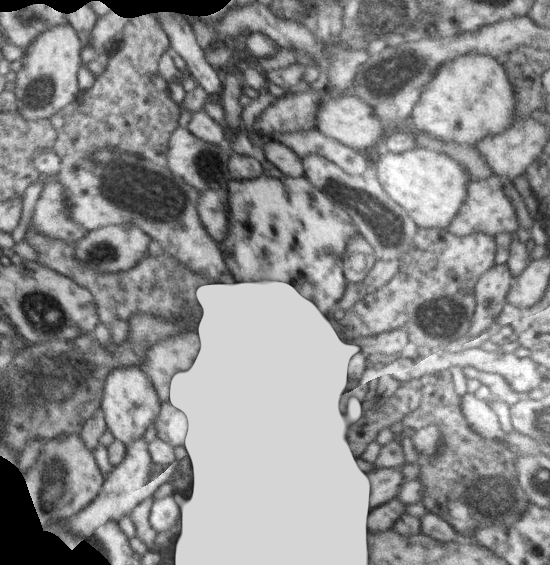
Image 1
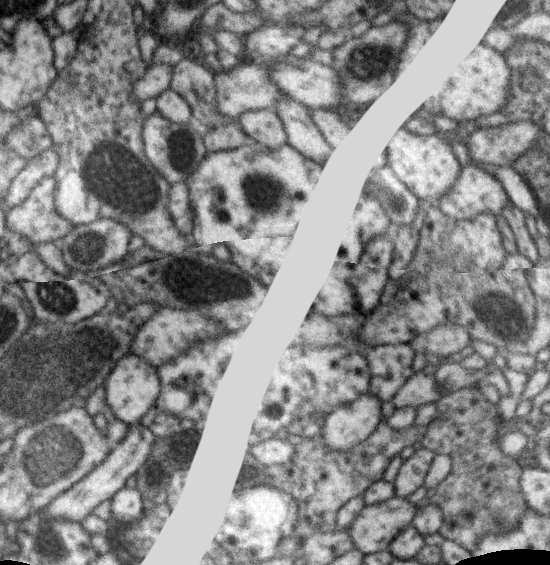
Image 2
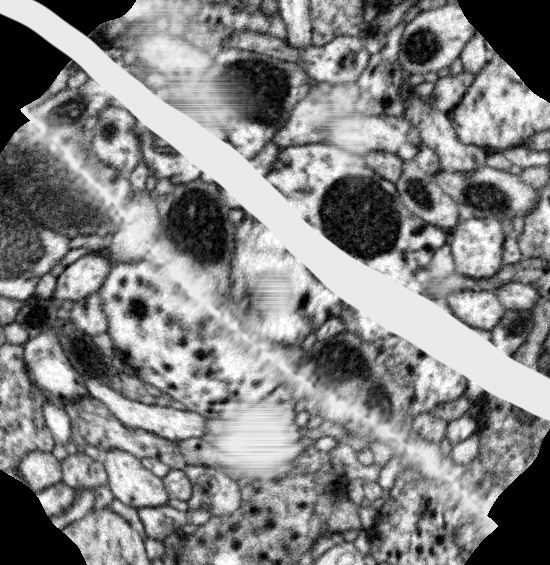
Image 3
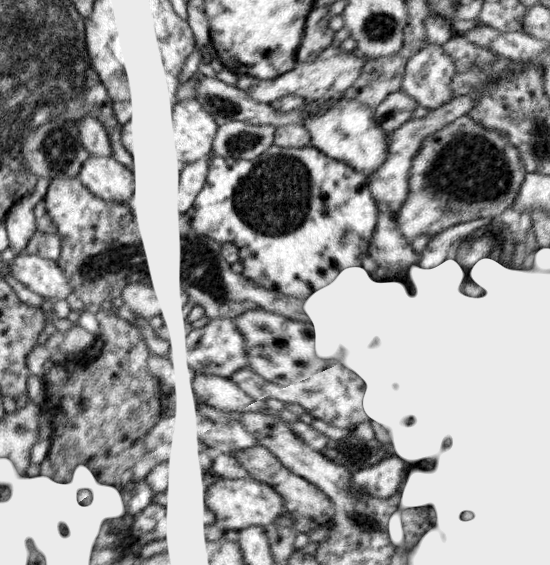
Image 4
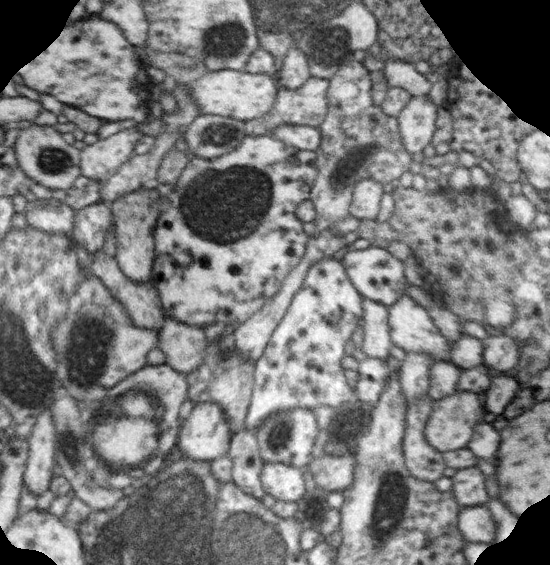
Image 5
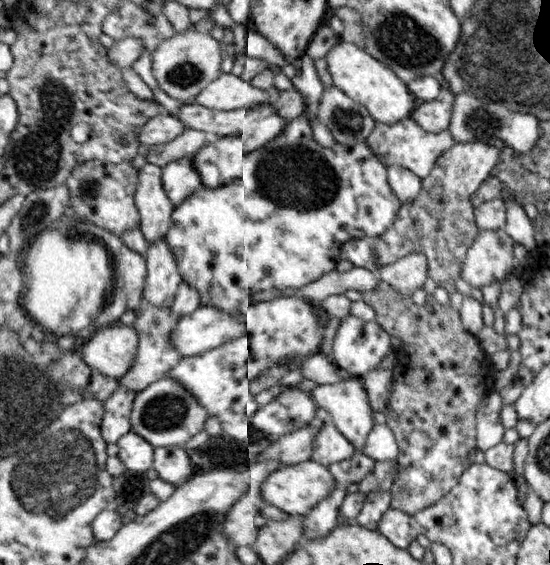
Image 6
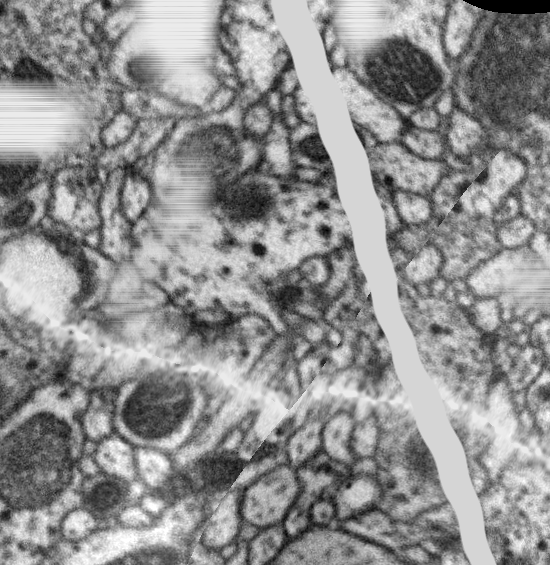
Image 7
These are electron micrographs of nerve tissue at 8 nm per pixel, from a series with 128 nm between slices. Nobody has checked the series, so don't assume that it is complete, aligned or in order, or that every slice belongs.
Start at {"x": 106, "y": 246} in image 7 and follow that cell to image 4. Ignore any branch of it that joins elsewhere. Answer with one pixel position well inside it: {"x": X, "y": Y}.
{"x": 387, "y": 183}

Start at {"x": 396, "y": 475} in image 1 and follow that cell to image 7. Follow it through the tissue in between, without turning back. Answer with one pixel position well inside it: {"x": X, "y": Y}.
{"x": 268, "y": 501}

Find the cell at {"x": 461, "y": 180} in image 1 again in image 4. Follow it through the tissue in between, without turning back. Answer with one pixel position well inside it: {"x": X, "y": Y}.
{"x": 188, "y": 136}

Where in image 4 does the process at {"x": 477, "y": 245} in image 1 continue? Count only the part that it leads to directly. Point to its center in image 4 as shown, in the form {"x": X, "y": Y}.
{"x": 106, "y": 249}

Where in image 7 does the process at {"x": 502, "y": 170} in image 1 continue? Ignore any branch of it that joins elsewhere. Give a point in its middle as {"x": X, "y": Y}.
{"x": 422, "y": 143}

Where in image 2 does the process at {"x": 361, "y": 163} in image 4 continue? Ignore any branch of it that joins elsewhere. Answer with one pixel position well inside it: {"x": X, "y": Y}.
{"x": 251, "y": 88}

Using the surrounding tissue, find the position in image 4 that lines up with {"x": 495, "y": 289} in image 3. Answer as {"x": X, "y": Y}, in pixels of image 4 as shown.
{"x": 101, "y": 150}

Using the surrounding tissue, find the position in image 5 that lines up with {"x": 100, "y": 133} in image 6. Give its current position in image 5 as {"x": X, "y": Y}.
{"x": 48, "y": 298}

